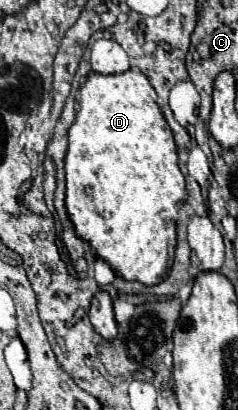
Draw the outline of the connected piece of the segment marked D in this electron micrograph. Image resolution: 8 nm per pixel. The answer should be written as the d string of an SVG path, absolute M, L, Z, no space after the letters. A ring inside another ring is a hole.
M125 71L121 75L101 75L101 73L91 73L87 77L87 83L81 87L81 99L79 99L79 109L75 115L75 123L69 127L67 131L67 139L69 139L69 147L67 147L67 155L65 155L65 185L67 185L67 193L65 193L65 209L67 215L71 219L71 223L75 225L75 233L79 239L87 241L95 255L99 259L103 259L105 263L109 263L109 267L115 271L115 275L127 279L127 281L139 281L143 285L157 285L165 279L171 261L175 257L175 219L177 219L177 211L181 207L181 203L185 203L187 199L187 189L185 189L185 177L179 171L177 165L177 151L175 151L175 141L173 141L173 133L171 127L167 125L157 101L157 93L153 91L149 79L141 73L141 71Z

